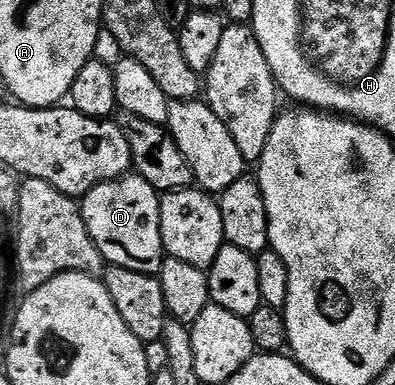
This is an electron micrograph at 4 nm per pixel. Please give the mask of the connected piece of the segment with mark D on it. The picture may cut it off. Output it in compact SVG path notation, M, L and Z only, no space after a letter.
M125 175L116 181L96 185L82 198L86 231L109 266L145 274L159 274L166 258L162 241L161 194L139 175Z

